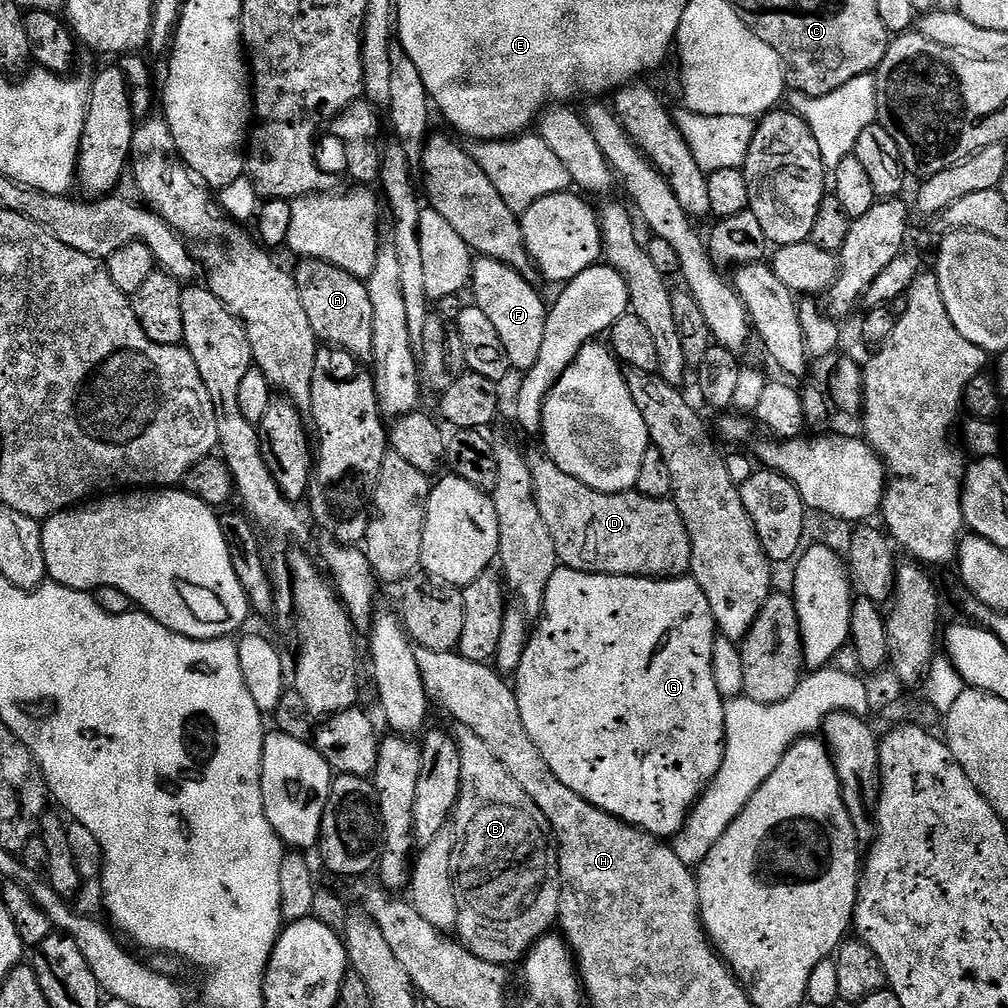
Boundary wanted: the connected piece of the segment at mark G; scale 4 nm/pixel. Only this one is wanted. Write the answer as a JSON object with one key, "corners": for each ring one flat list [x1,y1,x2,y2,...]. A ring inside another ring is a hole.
{"corners":[[560,566,550,578,544,595,544,607,538,619,540,625,537,628,535,625,526,650,522,654,522,662,514,673,518,714,522,714,522,726,526,726,530,742,534,742,554,778,558,778,562,786,566,786,598,810,610,814,615,820,622,820,625,824,640,828,654,837,675,837,724,761,726,700,714,682,712,659,718,629,706,594,702,594,698,582,688,574,671,578,603,576,600,572,579,572,573,568]]}

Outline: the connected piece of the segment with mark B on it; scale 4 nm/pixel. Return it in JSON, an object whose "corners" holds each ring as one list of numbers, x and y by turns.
{"corners":[[461,727,459,731,454,739,460,751,460,799,454,809,456,844,454,840,450,848,454,902,458,912,454,932,459,943,478,958,491,964,511,966,515,960,516,963,523,961,528,949,558,920,560,886,550,863,550,840,538,806,534,806,530,794,514,782,506,766,494,758,490,746,469,728]]}

